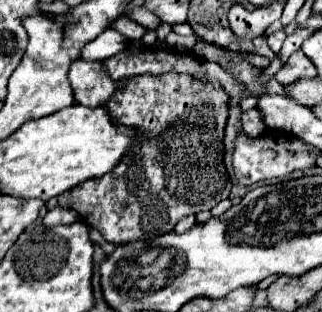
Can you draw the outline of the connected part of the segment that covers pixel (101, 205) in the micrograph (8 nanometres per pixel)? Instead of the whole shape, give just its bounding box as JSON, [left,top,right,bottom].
[58,73,230,245]

